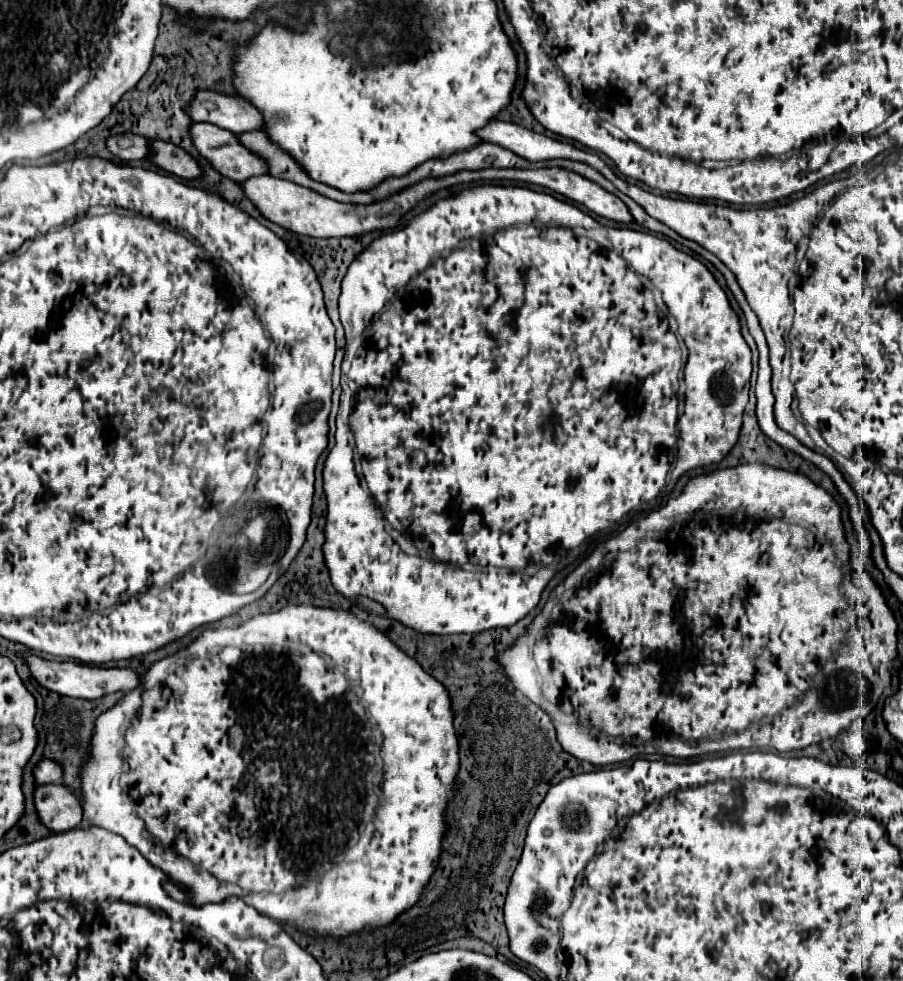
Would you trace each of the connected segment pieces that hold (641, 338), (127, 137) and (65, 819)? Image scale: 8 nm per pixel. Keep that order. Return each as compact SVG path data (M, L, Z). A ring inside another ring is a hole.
M479 186L479 188L471 188L471 190L463 190L463 192L461 192L461 194L457 194L457 196L455 196L455 198L447 198L447 200L439 200L439 202L437 202L437 204L435 204L435 206L433 206L433 208L429 208L429 210L427 210L427 212L423 212L423 214L419 214L419 216L417 216L417 218L413 218L413 220L411 220L411 222L409 222L409 224L407 224L407 226L405 226L405 228L403 228L403 230L397 230L397 232L391 232L391 234L385 234L385 236L381 236L381 238L377 238L377 240L373 240L373 242L371 242L371 244L369 244L369 246L367 246L367 250L363 250L363 252L361 252L361 254L359 254L359 256L357 256L357 258L355 258L355 260L353 260L353 264L351 264L351 266L349 266L349 270L347 270L347 274L345 274L345 278L343 278L343 284L341 284L341 322L343 322L343 328L345 328L345 338L347 338L347 340L346 340L346 346L345 346L345 352L346 352L346 353L347 353L347 351L349 351L349 352L351 352L351 344L359 344L359 350L357 350L357 354L355 354L355 360L353 360L353 364L351 364L351 370L349 370L349 386L351 386L351 390L353 390L353 398L355 398L355 410L353 410L353 414L351 414L351 418L349 418L349 424L351 424L351 428L349 428L349 424L347 424L347 418L345 418L345 416L343 416L343 414L341 414L341 410L339 410L339 414L337 414L337 430L335 430L335 446L333 446L333 448L331 448L331 452L329 452L329 454L327 454L327 460L325 460L325 466L323 466L323 488L325 488L325 494L327 494L327 508L329 508L329 512L327 512L327 526L325 526L325 538L327 538L327 542L325 542L325 546L323 546L323 550L325 550L325 564L327 564L327 568L329 568L329 574L331 574L331 582L333 582L333 586L335 586L335 588L337 588L337 592L341 592L341 594L343 594L343 596L345 596L345 598L349 598L349 600L353 600L353 602L357 602L357 600L359 600L359 598L369 598L369 600L375 600L375 602L379 602L379 604L381 604L381 606L383 606L383 608L385 608L385 616L387 616L387 618L393 618L393 620L399 620L399 622L401 622L401 624L405 624L405 626L409 626L409 628L413 628L413 630L417 630L417 632L425 632L425 634L477 634L477 632L481 632L481 630L491 630L491 628L497 628L497 626L511 626L511 624L515 624L515 622L517 622L517 620L521 620L521 618L525 618L525 616L527 616L527 614L529 614L529 612L531 612L531 610L533 610L533 608L535 608L535 606L537 606L537 602L539 602L539 598L541 598L541 592L543 592L543 588L545 588L545 586L547 586L547 582L549 582L549 580L551 580L551 578L553 578L553 574L555 574L555 572L553 572L553 570L551 570L551 566L553 566L553 564L557 564L557 562L559 562L559 558L561 558L561 556L563 556L563 554L565 554L565 552L567 552L567 550L571 550L571 548L577 548L577 546L579 546L579 544L583 544L583 542L585 542L585 540L587 540L587 538L589 538L589 536L593 536L593 534L595 534L595 532L599 532L599 530L605 530L605 528L607 528L607 526L609 526L609 524L611 524L611 522L617 522L617 520L621 520L621 518L623 518L623 516L625 516L625 514L627 514L627 512L629 512L629 510L633 510L633 508L635 508L635 506L639 506L639 504L641 504L641 502L649 502L649 500L653 500L653 498L655 498L655 496L657 496L657 494L659 494L659 490L661 490L661 488L663 488L663 486L665 486L665 476L667 476L667 470L669 470L669 464L671 464L671 460L673 460L673 450L675 450L675 449L676 449L676 443L677 443L677 438L678 438L678 433L677 433L677 428L676 428L676 425L677 425L677 421L678 421L678 418L679 418L679 410L678 410L678 404L679 404L679 403L680 403L680 401L679 401L679 344L671 344L671 342L669 342L669 340L667 340L667 346L665 346L665 344L663 344L663 338L665 338L665 336L663 336L663 318L667 318L667 314L664 314L664 313L663 313L663 312L662 312L662 311L661 311L661 308L657 308L657 306L655 306L655 300L653 300L653 294L651 294L651 290L649 290L649 288L645 288L645 286L643 286L643 284L641 284L641 280L639 280L639 276L645 276L645 278L647 278L647 280L649 280L649 282L651 282L651 284L653 284L653 286L655 286L655 288L657 288L657 290L659 290L659 292L661 292L661 296L663 296L663 302L665 302L665 306L667 306L667 310L669 310L669 314L671 314L671 316L673 316L673 318L675 318L675 322L677 322L677 324L679 324L679 336L681 336L681 338L683 338L683 342L685 342L685 346L687 346L687 350L689 350L689 356L687 356L687 364L685 364L685 372L683 372L683 380L685 380L685 386L687 386L687 390L685 390L685 406L683 406L683 416L681 416L681 418L679 418L679 440L678 440L678 443L677 443L677 447L678 447L678 448L677 448L677 456L676 456L676 458L675 458L675 463L674 463L674 468L673 468L673 470L672 470L672 472L671 472L671 480L670 480L670 483L669 483L669 484L667 484L667 485L666 485L666 486L665 486L665 487L664 487L664 488L663 488L663 492L664 492L664 494L669 494L669 493L670 493L670 492L671 492L671 491L672 491L672 490L673 490L673 488L674 488L674 485L675 485L675 484L676 484L676 482L677 482L677 481L678 481L678 479L679 479L679 476L681 476L681 474L683 474L683 472L687 472L687 470L693 470L693 468L699 468L699 466L709 466L709 464L717 464L717 462L721 462L721 460L723 460L723 458L725 458L725 456L727 456L727 454L729 454L729 450L731 450L731 448L733 448L733 444L735 444L735 442L737 442L737 438L739 438L739 430L741 430L741 416L743 416L743 410L745 410L745 404L747 404L747 400L749 400L749 396L747 396L747 392L749 392L749 376L751 376L751 350L749 350L749 346L747 346L747 342L745 342L745 340L743 340L743 336L741 336L741 326L739 326L739 320L737 320L737 316L735 316L735 312L733 312L733 308L731 308L731 306L729 306L729 300L727 300L727 296L725 296L725 292L723 292L723 290L721 290L721 286L719 286L719 284L717 284L717 280L715 280L715 278L713 278L713 274L711 274L711 272L709 272L709 270L707 270L707 268L705 268L705 266L703 266L703 264L701 264L701 262L699 262L699 260L695 260L695 258L693 258L693 256L689 256L689 254L685 254L685 252L681 252L681 250L677 250L677 248L673 248L673 246L671 246L671 244L669 244L669 242L667 242L667 240L663 240L663 238L657 238L657 236L655 236L655 234L649 234L649 232L637 232L637 230L629 230L629 228L607 228L607 238L609 238L609 242L611 242L611 248L605 248L605 246L599 246L599 244L597 244L597 242L593 242L593 240L589 240L589 238L587 238L587 236L575 236L575 234L573 234L573 230L571 230L571 228L599 228L599 224L597 224L597 222L595 222L595 220L593 220L593 218L591 218L591 216L589 216L589 214L587 214L587 212L583 212L583 210L579 210L579 208L577 208L577 206L571 206L571 204L569 204L569 202L563 202L563 200L557 200L557 198L553 198L553 196L551 196L551 194L545 194L545 192L535 192L535 190L529 190L529 188L521 188L521 186ZM351 430L353 430L353 434L355 434L355 444L357 444L357 452L359 452L359 456L361 456L361 470L363 470L363 478L365 478L365 482L367 482L367 486L369 486L369 490L371 490L371 494L373 494L373 498L375 498L375 500L377 500L377 504L379 504L379 506L377 506L377 504L375 504L375 500L373 500L373 498L371 498L371 494L367 494L367 490L365 490L365 488L363 488L363 484L361 484L361 478L359 478L359 474L357 474L357 472L355 472L355 462L353 462L353 452L351 452L351 442L349 442L349 438L351 438ZM383 516L385 516L385 520L387 520L387 522L389 522L389 524L391 524L391 526L393 526L393 528L395 528L395 530L401 530L401 532L405 532L405 530L409 530L409 532L419 532L419 534L421 534L421 536L423 536L423 542L427 542L427 544L429 544L429 548L431 548L431 552L429 552L429 558L421 558L421 556L411 556L411 554L405 554L405 552L403 552L403 550L401 550L401 548L399 548L399 544L397 544L397 542L395 542L395 540L393 540L393 536L391 536L391 534L389 534L389 532L387 532L387 530L385 530L385 520L383 520Z
M119 134L119 136L111 136L107 138L107 150L117 156L119 160L131 162L131 160L143 160L149 156L149 146L147 146L147 138L135 136L135 134Z
M61 784L37 786L33 794L39 822L51 832L67 832L81 824L79 800Z

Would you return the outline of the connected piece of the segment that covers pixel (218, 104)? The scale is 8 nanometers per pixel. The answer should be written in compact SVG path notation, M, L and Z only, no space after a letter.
M211 90L197 92L193 100L185 106L185 112L193 122L209 122L233 134L259 130L263 124L261 114L245 100L235 96L223 96Z

